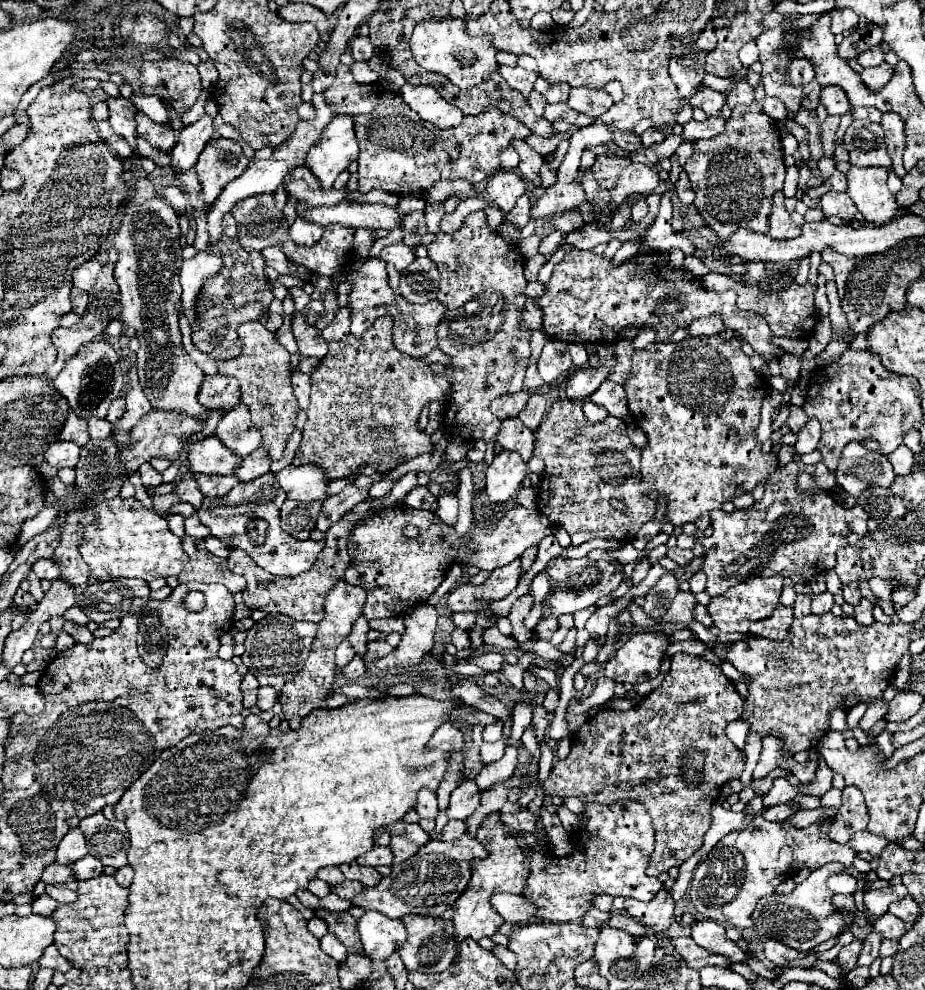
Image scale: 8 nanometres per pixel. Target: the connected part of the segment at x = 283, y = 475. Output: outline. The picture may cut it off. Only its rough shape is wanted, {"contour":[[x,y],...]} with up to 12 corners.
{"contour":[[317,466],[275,472],[289,500],[325,498],[329,484]]}

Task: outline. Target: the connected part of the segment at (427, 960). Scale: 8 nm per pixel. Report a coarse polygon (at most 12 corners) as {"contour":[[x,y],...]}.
{"contour":[[405,916],[397,948],[407,972],[445,972],[451,922]]}

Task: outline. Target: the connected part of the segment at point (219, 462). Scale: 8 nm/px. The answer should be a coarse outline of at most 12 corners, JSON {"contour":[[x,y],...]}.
{"contour":[[217,436],[189,446],[189,470],[233,474],[241,458]]}

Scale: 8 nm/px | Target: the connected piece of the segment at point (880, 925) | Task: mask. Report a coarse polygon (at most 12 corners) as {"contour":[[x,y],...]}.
{"contour":[[891,914],[873,920],[863,940],[877,932],[883,940],[899,942],[905,926]]}

